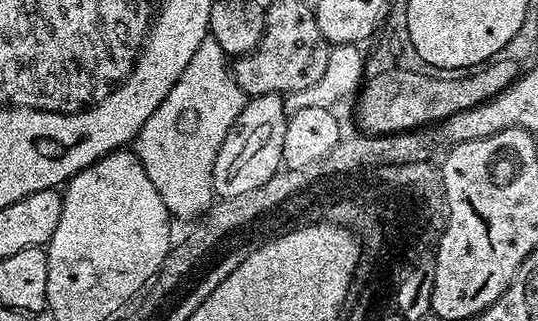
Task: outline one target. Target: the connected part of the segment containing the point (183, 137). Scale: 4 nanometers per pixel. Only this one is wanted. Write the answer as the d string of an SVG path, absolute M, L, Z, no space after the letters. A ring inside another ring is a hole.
M211 35L203 36L186 68L183 69L178 80L150 118L144 122L143 128L136 138L140 162L146 169L150 181L154 182L155 189L162 197L169 214L177 220L179 220L178 218L190 219L194 216L197 218L211 206L214 199L213 163L216 160L217 151L246 102L246 96L238 89L227 60L226 63L224 60L226 60L226 54L218 41ZM154 142L158 143L159 147L150 148L150 143Z

